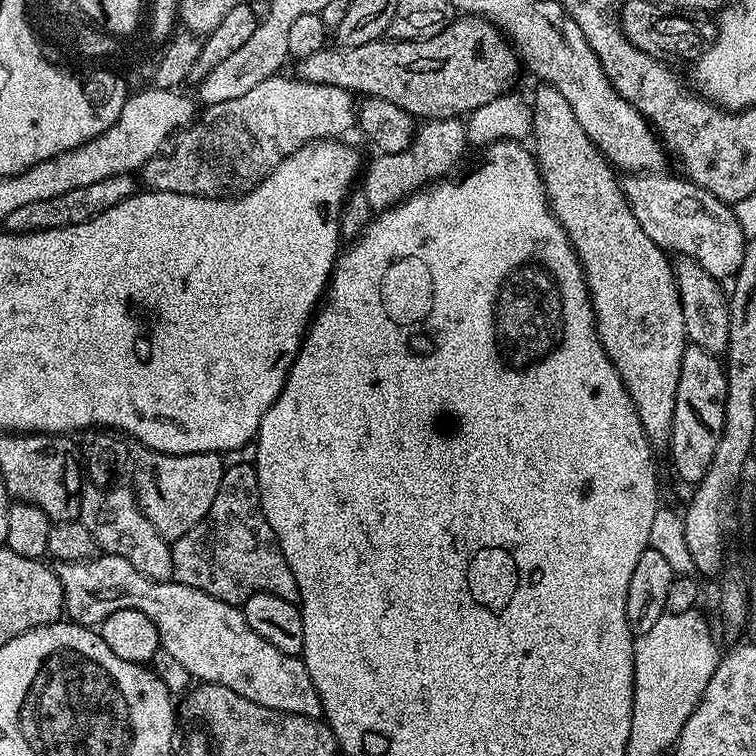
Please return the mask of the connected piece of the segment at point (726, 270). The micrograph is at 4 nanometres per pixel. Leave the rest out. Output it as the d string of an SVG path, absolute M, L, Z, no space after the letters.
M637 172L623 177L624 196L628 199L638 226L649 238L672 254L689 256L715 280L727 281L735 277L742 266L746 233L738 222L733 205L719 200L710 190L699 188L687 178L668 176L658 172Z

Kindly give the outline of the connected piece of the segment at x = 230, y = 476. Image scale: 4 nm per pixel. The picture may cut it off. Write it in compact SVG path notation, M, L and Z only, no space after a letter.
M250 464L227 466L222 486L206 518L194 526L182 538L171 541L174 570L172 580L191 588L202 590L227 604L242 606L254 594L269 592L278 598L299 601L298 582L286 562L266 514L262 514L262 502L258 490L258 474Z

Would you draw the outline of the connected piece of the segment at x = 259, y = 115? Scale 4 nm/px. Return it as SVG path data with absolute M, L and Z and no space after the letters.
M284 75L258 82L242 98L207 105L198 119L179 133L170 150L144 163L143 187L153 192L191 196L239 196L258 187L302 145L340 138L345 135L343 132L354 128L358 104L353 93L329 84L291 80Z

